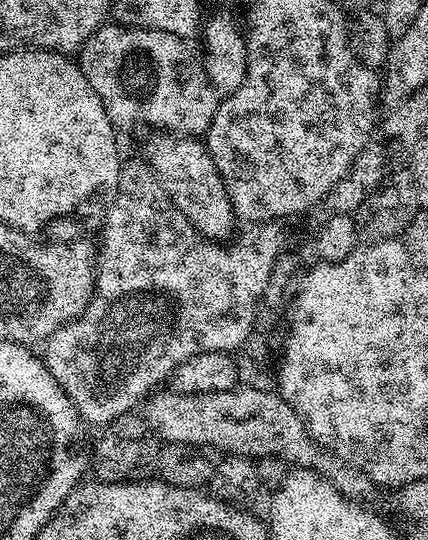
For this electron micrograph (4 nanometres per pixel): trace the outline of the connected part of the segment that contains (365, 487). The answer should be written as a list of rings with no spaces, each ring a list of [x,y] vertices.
[[[247,387],[202,395],[160,392],[153,392],[147,398],[146,420],[161,442],[213,445],[221,454],[234,457],[277,457],[289,467],[309,469],[326,478],[352,501],[367,502],[367,497],[374,492],[372,481],[365,473],[317,443],[310,431],[306,431],[298,411],[294,411],[279,392],[267,393]]]

